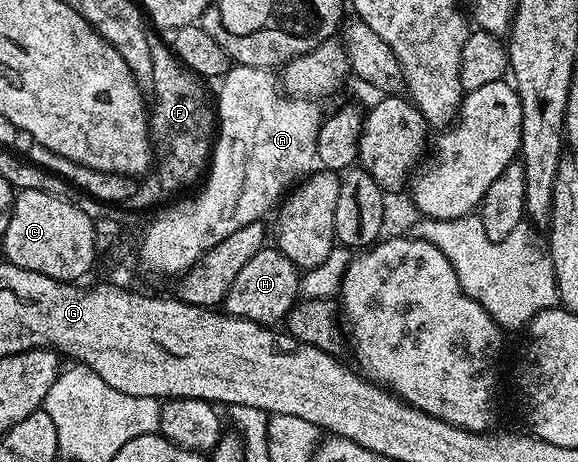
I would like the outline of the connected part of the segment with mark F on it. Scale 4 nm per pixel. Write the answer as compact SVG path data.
M149 32L149 55L153 63L150 92L155 93L155 105L153 101L149 113L153 164L133 191L129 205L135 209L166 206L187 191L182 189L198 186L209 168L217 136L217 113L212 102L211 105L207 102L204 82L179 60L172 46L158 36L162 37L158 32Z

